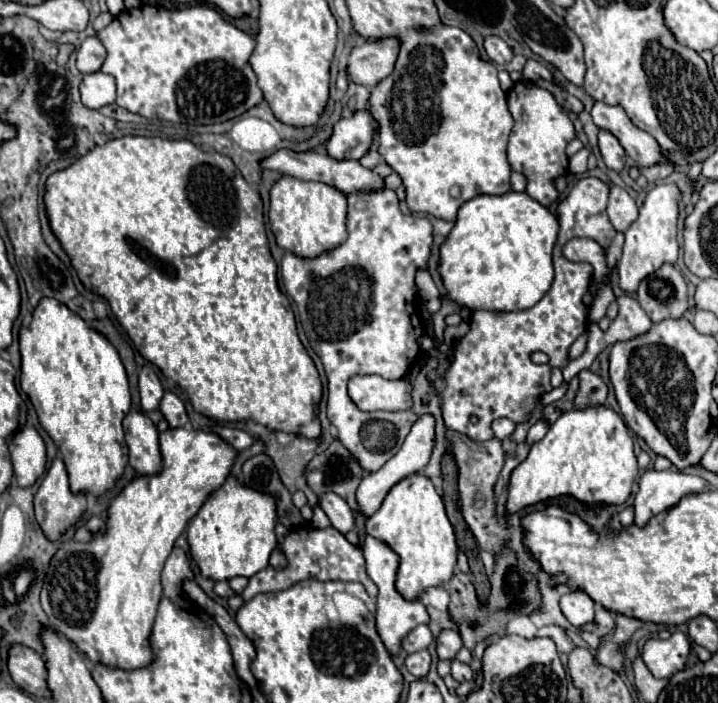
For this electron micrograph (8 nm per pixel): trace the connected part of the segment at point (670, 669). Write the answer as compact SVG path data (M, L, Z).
M675 631L667 641L649 639L641 653L647 669L657 679L671 677L675 671L681 671L689 657L689 637L681 631Z

